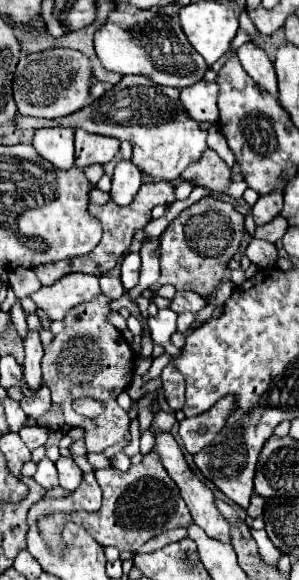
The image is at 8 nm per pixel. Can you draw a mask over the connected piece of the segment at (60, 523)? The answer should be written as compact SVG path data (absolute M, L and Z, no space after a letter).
M149 453L143 457L139 465L131 465L129 471L121 473L115 467L97 469L95 479L103 491L103 507L97 513L73 511L73 513L51 513L39 519L39 533L47 543L47 549L53 555L65 553L65 543L61 539L61 531L67 521L77 521L85 531L103 547L113 545L119 551L135 553L145 541L157 537L169 529L189 529L193 525L193 517L179 495L175 481L169 477L165 467L161 465L157 453Z

